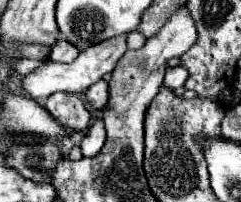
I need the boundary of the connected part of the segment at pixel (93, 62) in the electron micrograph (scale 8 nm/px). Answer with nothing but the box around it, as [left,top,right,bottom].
[22,35,126,101]

